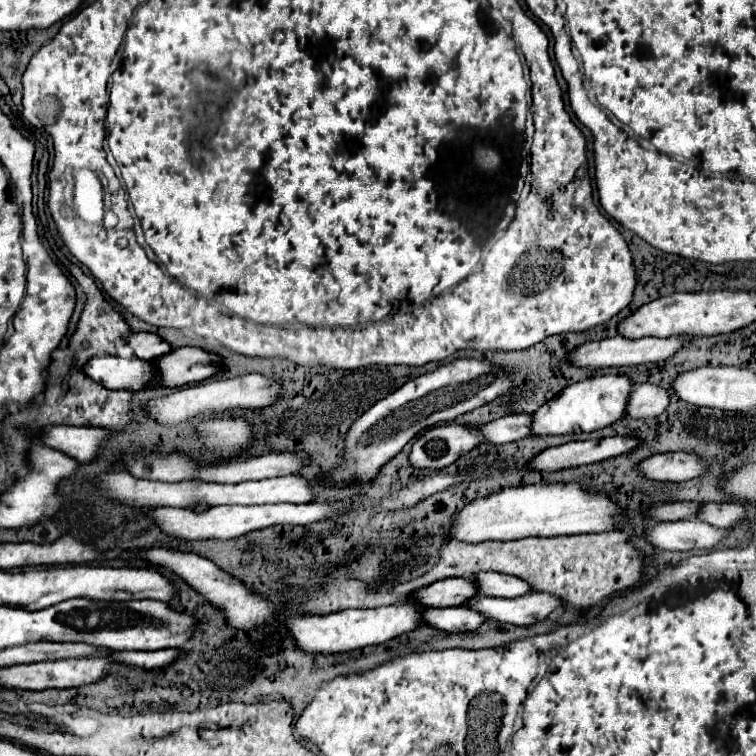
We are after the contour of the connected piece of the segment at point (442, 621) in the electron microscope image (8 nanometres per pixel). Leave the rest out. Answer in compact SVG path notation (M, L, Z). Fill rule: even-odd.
M468 606L458 608L430 608L426 614L426 624L440 628L444 632L472 632L486 620L484 614L470 610Z

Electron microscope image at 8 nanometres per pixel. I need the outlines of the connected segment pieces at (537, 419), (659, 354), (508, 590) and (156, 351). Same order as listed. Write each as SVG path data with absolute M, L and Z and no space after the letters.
M602 374L590 376L576 384L566 386L558 396L548 400L538 412L534 412L532 434L572 434L572 432L594 432L606 428L626 416L628 398L634 382L626 374Z
M614 336L614 338L604 338L598 342L588 342L582 344L574 350L574 364L578 366L590 366L590 368L618 368L618 366L638 366L646 362L664 362L672 358L676 352L680 352L686 344L690 344L694 336L668 336L668 338L624 338L624 336Z
M480 572L480 576L474 576L482 594L496 596L496 598L518 598L524 594L530 594L532 588L524 580L518 580L510 574L496 574L496 572Z
M150 332L130 334L126 338L126 344L132 346L136 358L140 358L140 360L156 360L156 358L172 352L172 346L168 342L164 342L158 334L150 334Z

